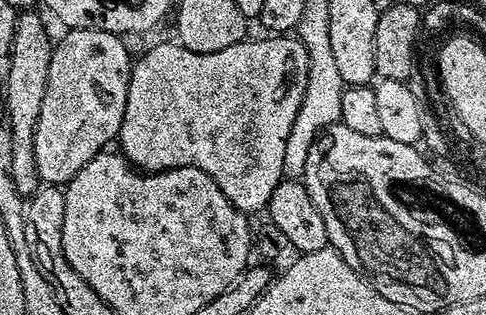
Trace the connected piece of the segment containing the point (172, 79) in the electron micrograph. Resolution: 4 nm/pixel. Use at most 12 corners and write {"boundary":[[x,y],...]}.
{"boundary":[[293,35],[132,62],[119,149],[194,165],[240,213],[285,177]]}

